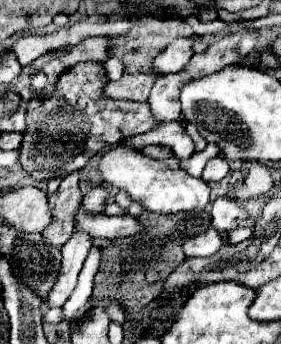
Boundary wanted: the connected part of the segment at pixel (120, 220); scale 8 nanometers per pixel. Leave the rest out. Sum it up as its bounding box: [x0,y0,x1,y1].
[74,206,142,238]

